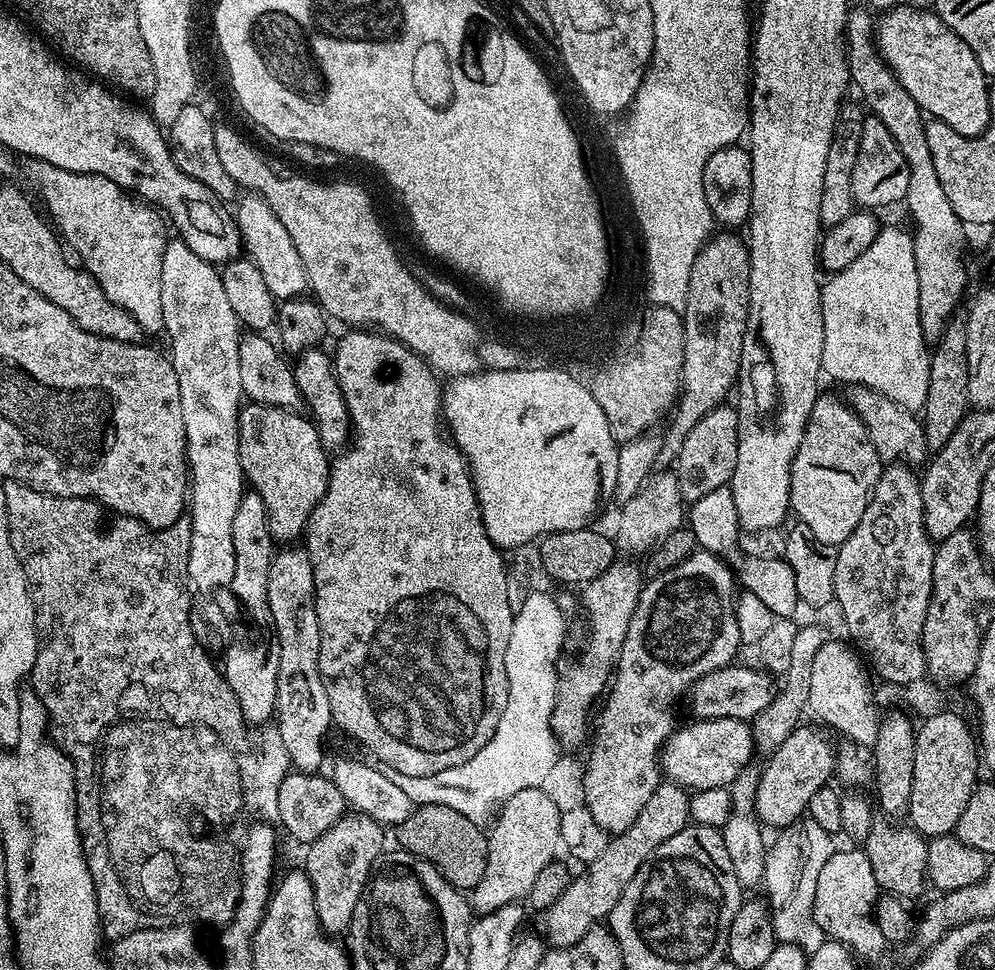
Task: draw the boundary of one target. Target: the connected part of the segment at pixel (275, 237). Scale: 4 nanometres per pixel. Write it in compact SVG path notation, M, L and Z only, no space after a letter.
M244 194L239 197L235 205L234 215L236 225L240 228L243 251L247 259L252 260L254 266L258 266L258 271L262 274L270 294L275 296L277 301L305 295L310 288L306 266L302 266L298 250L294 250L294 241L290 238L290 234L286 234L286 226L278 222L278 214L274 214L274 210L270 210L268 203L260 196Z

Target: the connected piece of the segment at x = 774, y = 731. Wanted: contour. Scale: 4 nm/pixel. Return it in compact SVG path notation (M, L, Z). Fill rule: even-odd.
M818 624L801 625L796 638L794 638L793 650L791 652L791 661L789 669L784 673L784 686L777 691L775 698L770 706L766 706L761 714L758 714L750 727L752 729L752 740L755 742L756 752L762 754L771 754L778 746L786 742L786 739L793 733L796 727L801 723L803 712L807 711L810 687L812 663L816 652L830 638L830 633Z

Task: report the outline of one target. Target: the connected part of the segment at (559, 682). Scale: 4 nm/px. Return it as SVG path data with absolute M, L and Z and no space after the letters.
M624 558L616 559L606 571L598 574L598 578L583 585L584 616L588 619L588 641L584 644L584 656L578 657L577 660L561 659L556 666L556 701L552 711L552 733L556 735L556 743L561 749L578 747L583 736L585 739L589 733L590 718L588 722L588 715L591 714L592 707L594 707L594 712L598 701L605 695L606 687L616 667L616 660L622 650L622 642L626 642L626 630L630 626L630 618L634 618L634 606L638 606L641 587L639 566L631 564Z

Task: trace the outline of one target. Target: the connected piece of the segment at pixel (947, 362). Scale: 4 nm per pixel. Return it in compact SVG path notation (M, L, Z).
M957 314L949 320L946 330L935 341L930 355L930 390L922 409L922 423L926 446L929 453L935 454L942 446L946 446L946 442L950 442L950 434L954 434L954 430L970 411L970 362L966 354L966 320L963 315Z

